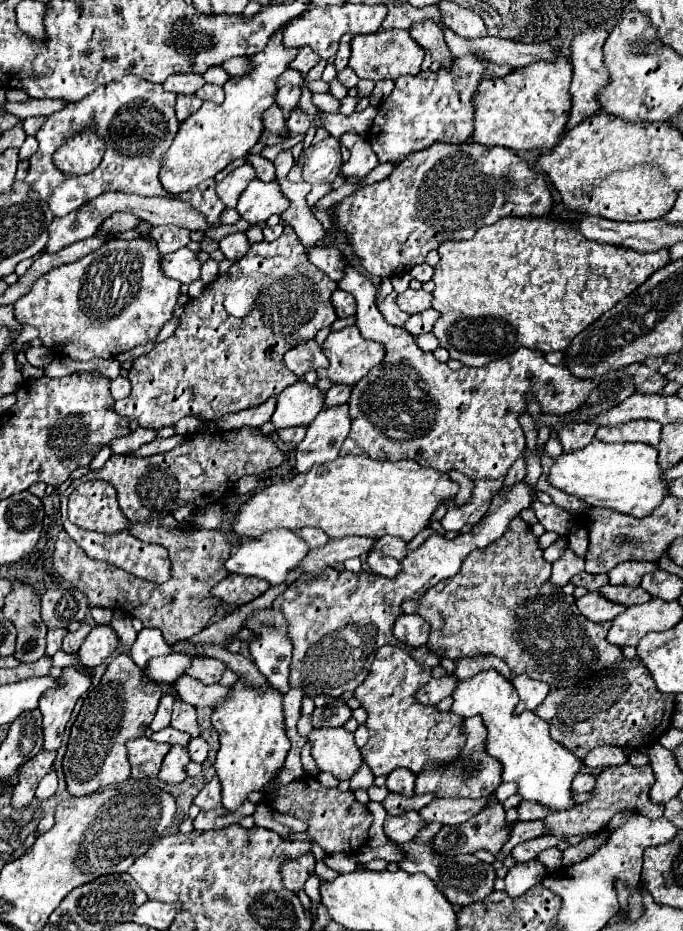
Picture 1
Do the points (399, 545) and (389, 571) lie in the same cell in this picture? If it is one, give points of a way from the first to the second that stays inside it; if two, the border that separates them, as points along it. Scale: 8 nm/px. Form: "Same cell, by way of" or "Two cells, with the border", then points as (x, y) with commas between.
Two cells, with the border (370, 551), (378, 550), (379, 552), (381, 552), (382, 555), (387, 555), (401, 561)

